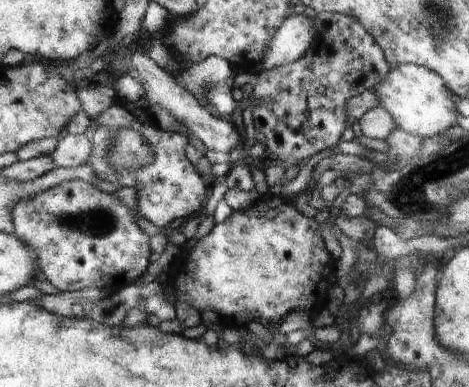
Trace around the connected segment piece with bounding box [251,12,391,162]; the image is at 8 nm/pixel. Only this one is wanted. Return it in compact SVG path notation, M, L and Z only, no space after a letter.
M333 12L314 13L312 26L316 30L315 41L299 60L290 65L262 68L255 74L256 82L252 84L254 106L251 109L253 126L256 132L265 136L268 155L275 161L282 162L286 158L306 160L320 150L336 146L344 128L346 128L346 114L348 114L348 101L356 98L358 94L372 89L384 80L390 72L390 64L386 55L375 38L352 16L334 14Z

